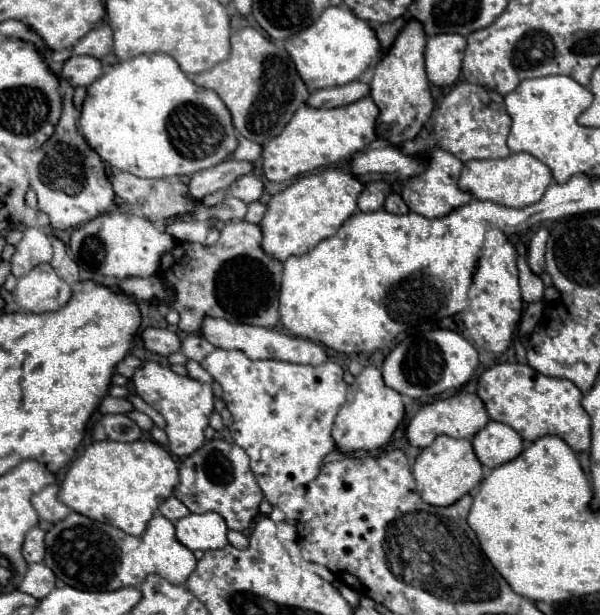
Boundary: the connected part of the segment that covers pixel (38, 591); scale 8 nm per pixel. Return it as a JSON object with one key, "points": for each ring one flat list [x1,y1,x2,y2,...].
{"points":[[33,563,29,565,29,571,21,581,19,589,33,595,35,599,43,599,55,589,55,573,43,563]]}

